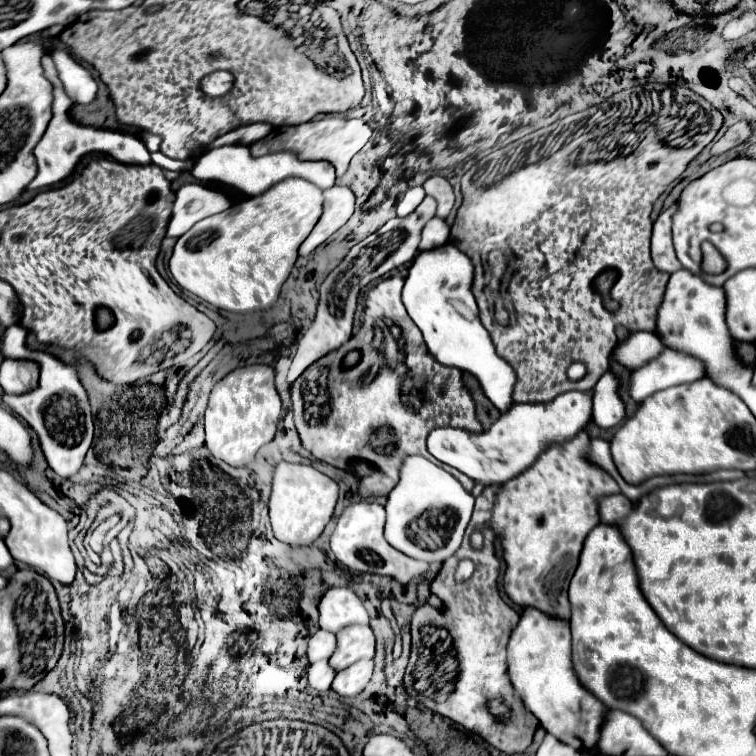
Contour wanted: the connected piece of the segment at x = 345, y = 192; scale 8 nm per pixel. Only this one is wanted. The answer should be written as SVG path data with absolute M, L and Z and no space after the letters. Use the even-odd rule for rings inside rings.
M332 186L324 190L324 212L300 246L300 256L308 256L322 242L326 242L338 228L342 228L354 212L354 194L348 186Z

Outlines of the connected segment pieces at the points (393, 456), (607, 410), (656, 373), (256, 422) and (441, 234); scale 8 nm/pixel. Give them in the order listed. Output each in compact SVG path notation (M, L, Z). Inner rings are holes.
M390 276L370 288L364 322L358 334L320 360L320 364L328 368L326 386L330 394L330 412L306 420L304 414L296 414L294 410L300 440L314 458L334 466L366 460L376 468L370 476L362 478L362 488L358 490L362 498L388 496L398 484L400 466L406 456L418 454L430 458L432 454L426 450L426 438L436 426L482 432L482 426L476 420L474 400L462 384L462 372L458 368L442 366L430 356L416 324L406 316L400 300L402 286L404 280L400 276ZM398 326L404 338L402 362L398 362ZM350 350L360 352L360 362L352 370L344 366L344 354Z
M606 370L604 376L596 382L594 388L594 422L600 428L612 428L620 424L626 416L626 404L620 396L620 380L612 370Z
M666 350L660 356L660 360L648 362L646 366L632 372L632 382L628 392L636 402L642 402L658 390L676 384L694 382L702 376L706 376L706 370L698 358L686 356L684 352L680 354L680 352Z
M266 364L242 366L224 376L210 394L206 408L206 446L214 458L230 466L248 466L256 452L268 444L278 428L280 396L274 386L274 370Z
M432 218L432 220L428 220L428 224L422 230L422 240L420 240L418 250L426 252L426 250L440 248L448 242L448 236L450 236L450 226L444 220Z

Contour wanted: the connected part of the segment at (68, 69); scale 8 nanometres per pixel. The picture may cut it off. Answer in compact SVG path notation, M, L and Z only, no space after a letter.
M54 50L52 54L60 80L64 82L64 88L72 96L72 100L76 104L90 104L94 100L94 94L98 92L98 84L92 74L84 66L80 66L68 52Z

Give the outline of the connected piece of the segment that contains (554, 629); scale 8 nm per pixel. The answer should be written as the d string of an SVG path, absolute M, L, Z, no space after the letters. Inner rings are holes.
M524 608L506 644L506 660L514 690L548 734L576 750L598 746L610 708L580 684L572 664L570 624L564 618L548 616L538 608Z

